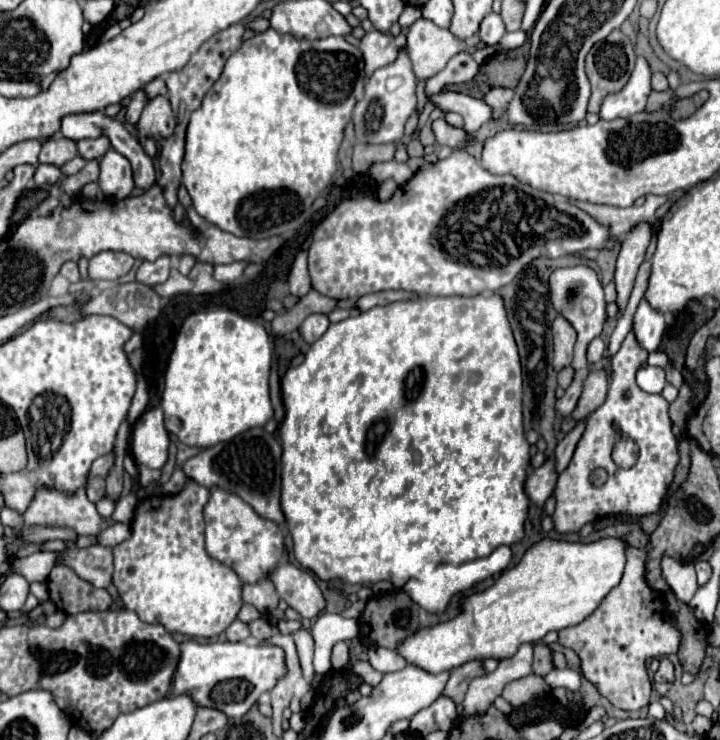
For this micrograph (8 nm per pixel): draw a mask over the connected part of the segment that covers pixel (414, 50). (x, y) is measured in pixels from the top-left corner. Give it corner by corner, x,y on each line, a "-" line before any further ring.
419,18
407,34
407,54
413,62
417,80
429,80
457,54
467,50
465,42
457,40
449,30
437,28
431,20

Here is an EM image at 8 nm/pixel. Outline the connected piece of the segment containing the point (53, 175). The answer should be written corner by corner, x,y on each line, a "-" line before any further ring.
39,164
35,170
35,184
37,186
45,186
45,184
55,184
61,178
61,168
53,166
53,164

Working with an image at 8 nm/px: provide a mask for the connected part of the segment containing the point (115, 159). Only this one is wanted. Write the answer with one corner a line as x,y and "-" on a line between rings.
109,148
105,156
99,160
101,164
101,176
99,176
99,188
101,192
111,200
123,200
133,190
133,174
131,164
125,156
121,156
117,150

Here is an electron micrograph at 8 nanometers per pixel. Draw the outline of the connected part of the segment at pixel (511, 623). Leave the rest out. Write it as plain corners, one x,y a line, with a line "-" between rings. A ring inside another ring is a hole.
605,538
591,544
577,544
565,540
541,540
539,544
527,550
527,554
521,558
521,562
515,568
505,570
489,590
465,598
463,612
459,616
455,616
449,622
441,622
437,626
419,630
417,634
401,642
397,652
409,664
415,664
433,674
443,670
453,670
469,660
509,658
517,652
517,648
523,642
539,642
551,630
559,632
567,626
575,626
583,622
609,594
609,590
619,584
623,568
625,568
625,540
621,538

